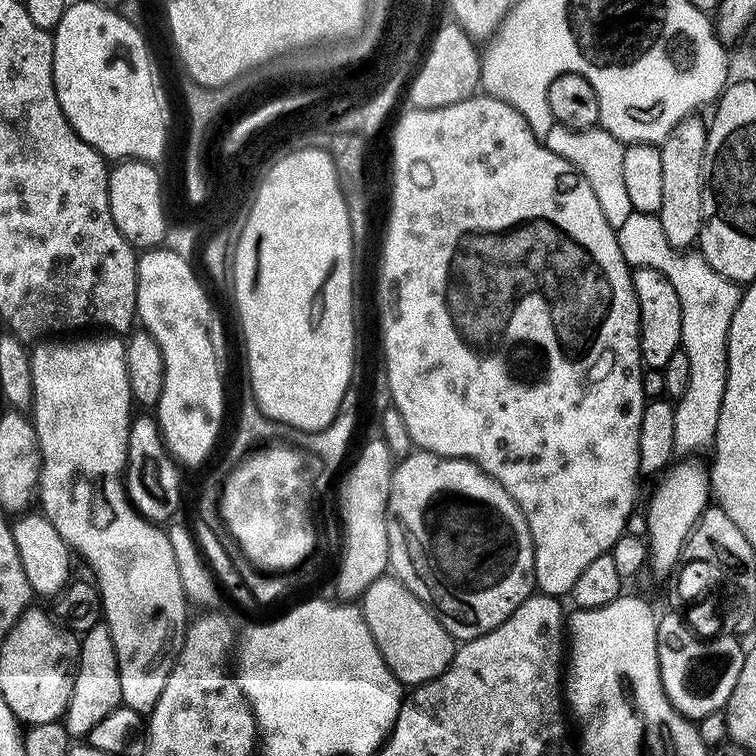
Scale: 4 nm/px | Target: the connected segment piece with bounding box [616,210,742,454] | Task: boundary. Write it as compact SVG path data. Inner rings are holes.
M633 210L623 222L620 228L616 229L618 246L622 250L622 258L633 269L653 268L663 274L678 290L678 302L682 302L682 338L680 347L690 358L690 386L686 386L686 394L682 394L675 401L674 407L674 446L677 453L680 454L700 454L703 448L711 449L713 447L716 431L718 430L718 414L722 410L722 398L726 390L726 378L728 377L728 331L730 322L734 318L734 310L738 310L738 302L742 295L741 285L736 281L718 274L704 261L704 257L696 250L680 251L670 246L662 234L662 222L659 215L638 212Z

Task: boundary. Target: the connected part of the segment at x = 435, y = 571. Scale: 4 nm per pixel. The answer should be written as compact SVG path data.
M414 450L393 467L388 495L391 575L402 581L423 604L431 606L441 626L457 641L473 640L494 630L529 596L535 549L526 518L514 498L476 464Z

